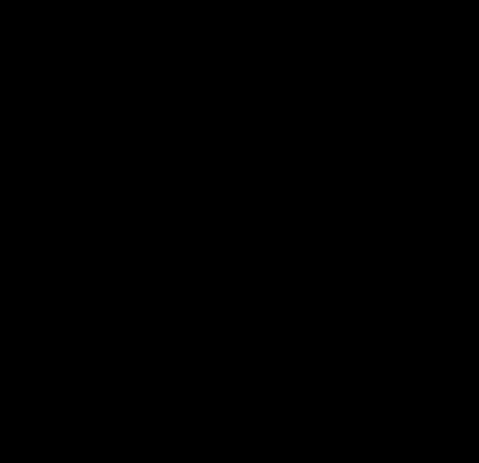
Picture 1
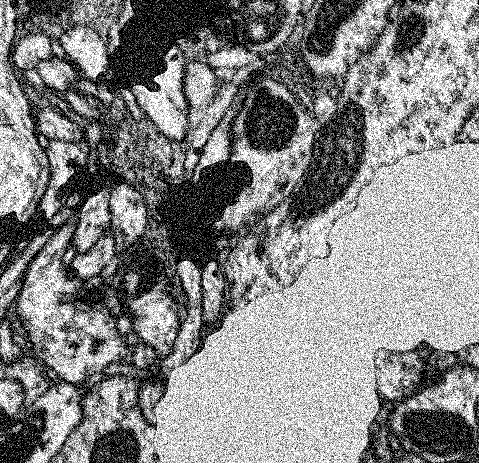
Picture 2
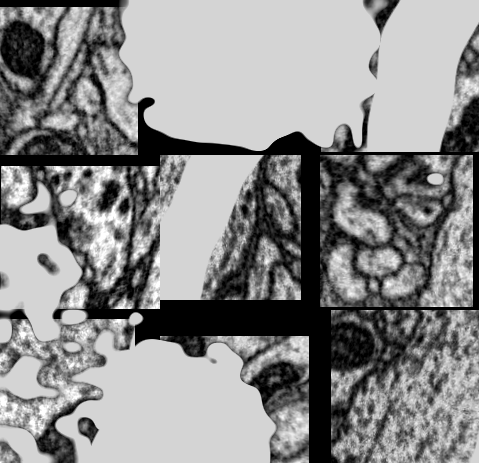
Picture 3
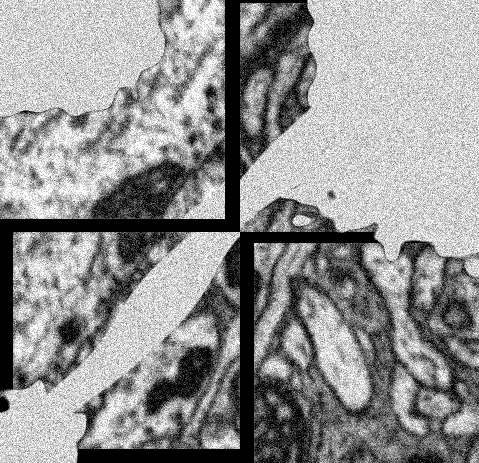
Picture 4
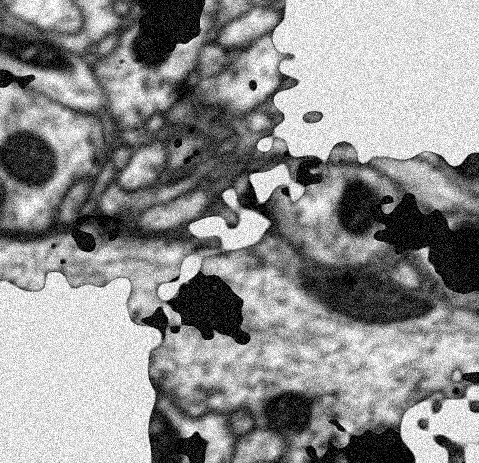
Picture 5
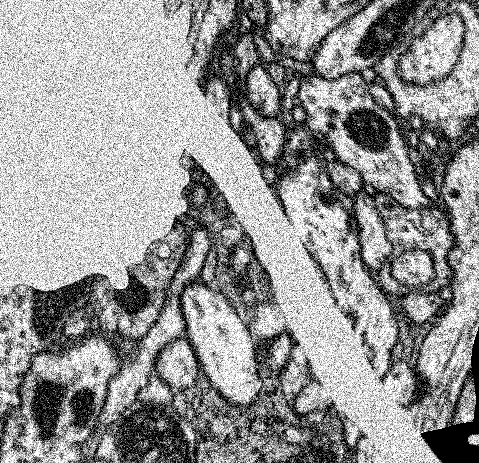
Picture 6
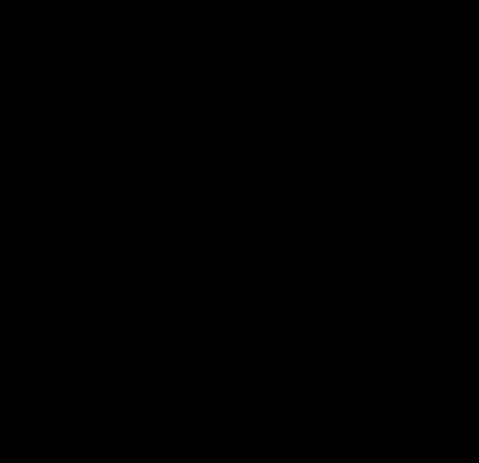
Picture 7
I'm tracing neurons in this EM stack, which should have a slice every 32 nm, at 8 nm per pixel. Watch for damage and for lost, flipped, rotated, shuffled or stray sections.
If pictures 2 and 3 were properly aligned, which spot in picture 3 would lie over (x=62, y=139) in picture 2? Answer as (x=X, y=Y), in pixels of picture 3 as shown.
(x=422, y=197)

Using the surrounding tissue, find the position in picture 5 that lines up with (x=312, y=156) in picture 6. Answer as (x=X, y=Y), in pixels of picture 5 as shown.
(x=198, y=96)

